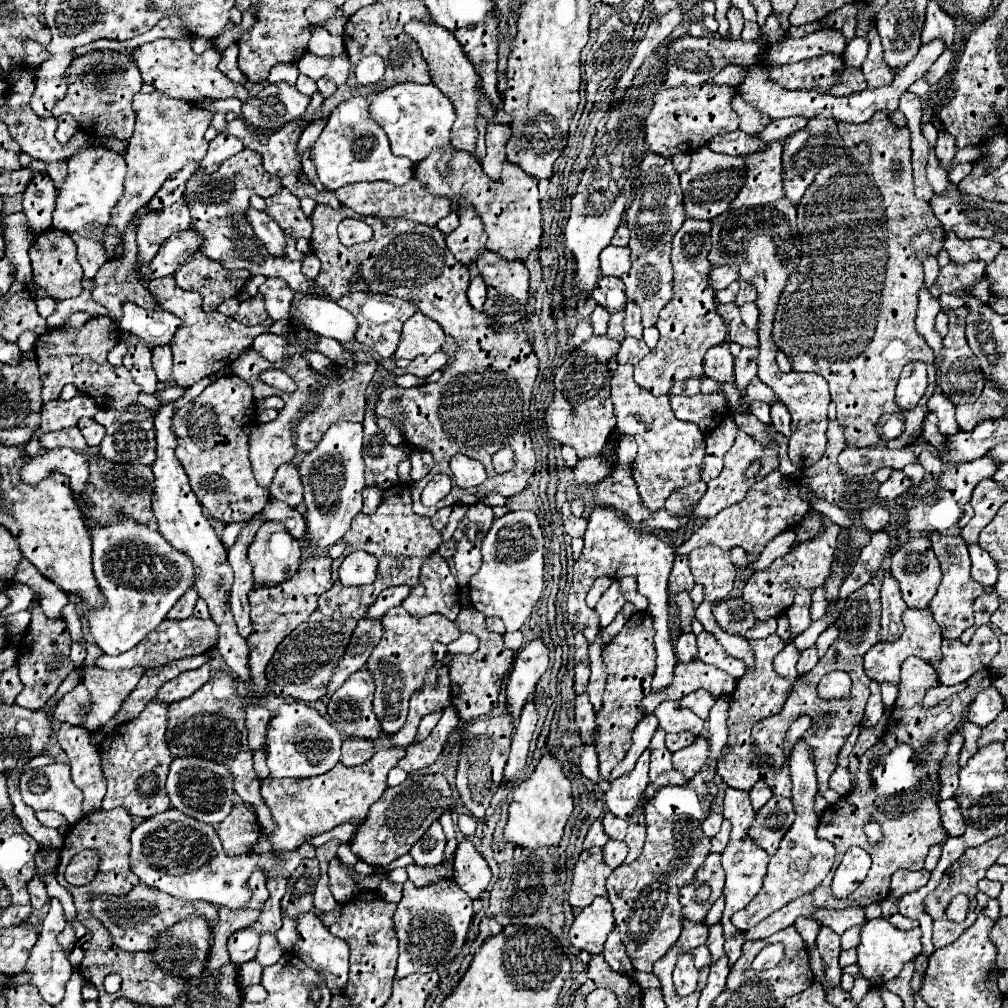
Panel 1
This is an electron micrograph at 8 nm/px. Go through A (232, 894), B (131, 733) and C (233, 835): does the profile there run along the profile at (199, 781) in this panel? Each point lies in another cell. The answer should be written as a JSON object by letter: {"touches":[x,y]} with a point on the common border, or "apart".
{"A":{"touches":[192,817]},"B":{"touches":[165,783]},"C":{"touches":[226,816]}}

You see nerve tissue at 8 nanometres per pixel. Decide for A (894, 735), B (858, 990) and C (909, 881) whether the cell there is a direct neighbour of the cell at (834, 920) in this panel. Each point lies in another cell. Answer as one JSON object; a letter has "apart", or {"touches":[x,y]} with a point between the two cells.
{"A":{"touches":[835,909]},"B":"apart","C":"apart"}

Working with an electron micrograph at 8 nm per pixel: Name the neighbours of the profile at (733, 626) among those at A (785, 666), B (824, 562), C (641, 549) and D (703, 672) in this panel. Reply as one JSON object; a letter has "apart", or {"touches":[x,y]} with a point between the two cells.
{"A":"apart","B":{"touches":[749,606]},"C":"apart","D":"apart"}

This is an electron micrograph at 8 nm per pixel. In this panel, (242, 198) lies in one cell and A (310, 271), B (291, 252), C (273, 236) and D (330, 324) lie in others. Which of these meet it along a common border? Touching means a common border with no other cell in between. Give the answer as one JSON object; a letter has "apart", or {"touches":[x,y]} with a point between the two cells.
{"A":{"touches":[303,273]},"B":{"touches":[291,259]},"C":{"touches":[258,237]},"D":{"touches":[313,294]}}

